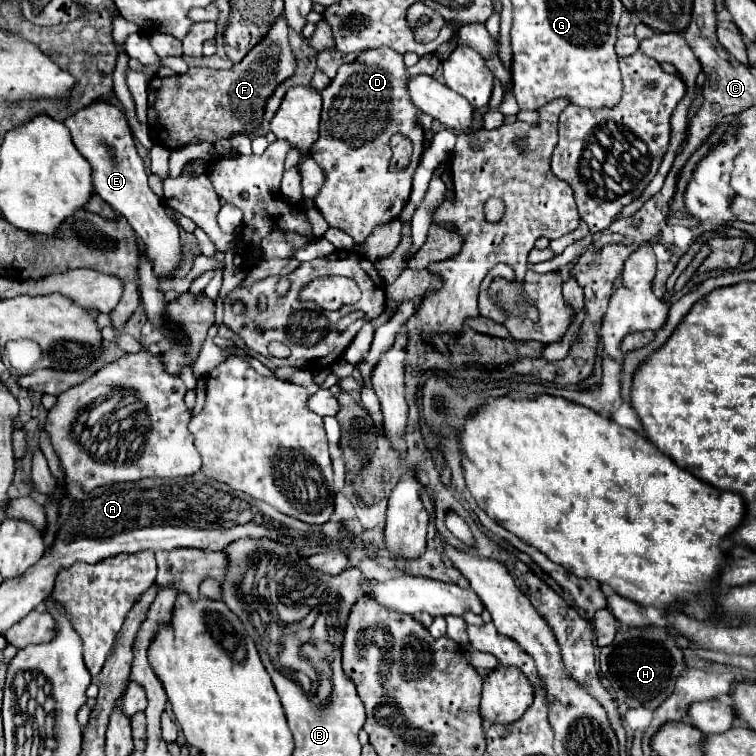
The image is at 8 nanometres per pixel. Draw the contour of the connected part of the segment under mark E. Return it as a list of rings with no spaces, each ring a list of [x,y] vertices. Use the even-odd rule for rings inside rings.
[[[99,102],[75,112],[63,124],[69,128],[75,148],[93,168],[95,194],[99,194],[133,228],[145,256],[153,264],[153,272],[159,278],[173,278],[175,270],[183,264],[179,226],[167,216],[163,200],[157,198],[147,184],[143,160],[137,156],[135,140],[127,120],[107,120],[107,104]],[[109,148],[115,150],[115,158],[109,154]]]

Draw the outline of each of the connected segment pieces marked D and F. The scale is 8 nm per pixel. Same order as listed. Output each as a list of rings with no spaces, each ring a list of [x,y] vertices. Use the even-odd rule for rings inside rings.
[[[369,48],[363,50],[355,62],[343,64],[331,84],[321,92],[323,96],[323,112],[321,112],[321,136],[317,144],[311,148],[311,158],[321,166],[325,174],[325,182],[315,196],[315,208],[323,214],[329,226],[347,232],[357,242],[365,242],[369,232],[377,224],[385,224],[387,220],[395,220],[401,208],[395,208],[395,202],[403,206],[411,194],[411,178],[423,154],[423,128],[419,124],[421,110],[411,102],[407,90],[407,70],[403,64],[403,56],[393,52],[391,48]],[[393,134],[403,134],[411,140],[413,152],[411,162],[401,172],[391,172],[391,146],[389,140]]]
[[[279,16],[261,42],[231,70],[189,68],[179,76],[157,76],[157,80],[149,80],[147,124],[153,144],[177,150],[197,142],[213,144],[235,134],[253,136],[261,128],[267,98],[295,72],[295,56],[289,46],[287,30],[289,26],[285,18]]]

